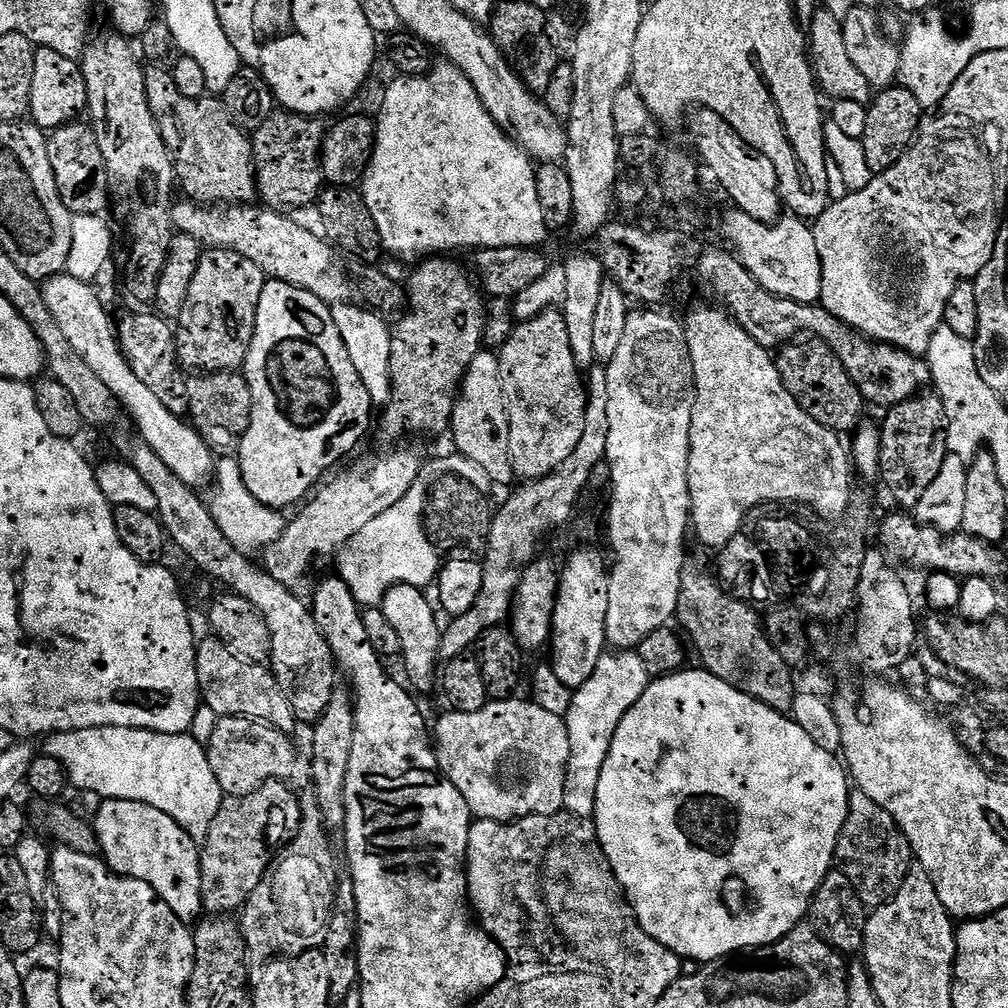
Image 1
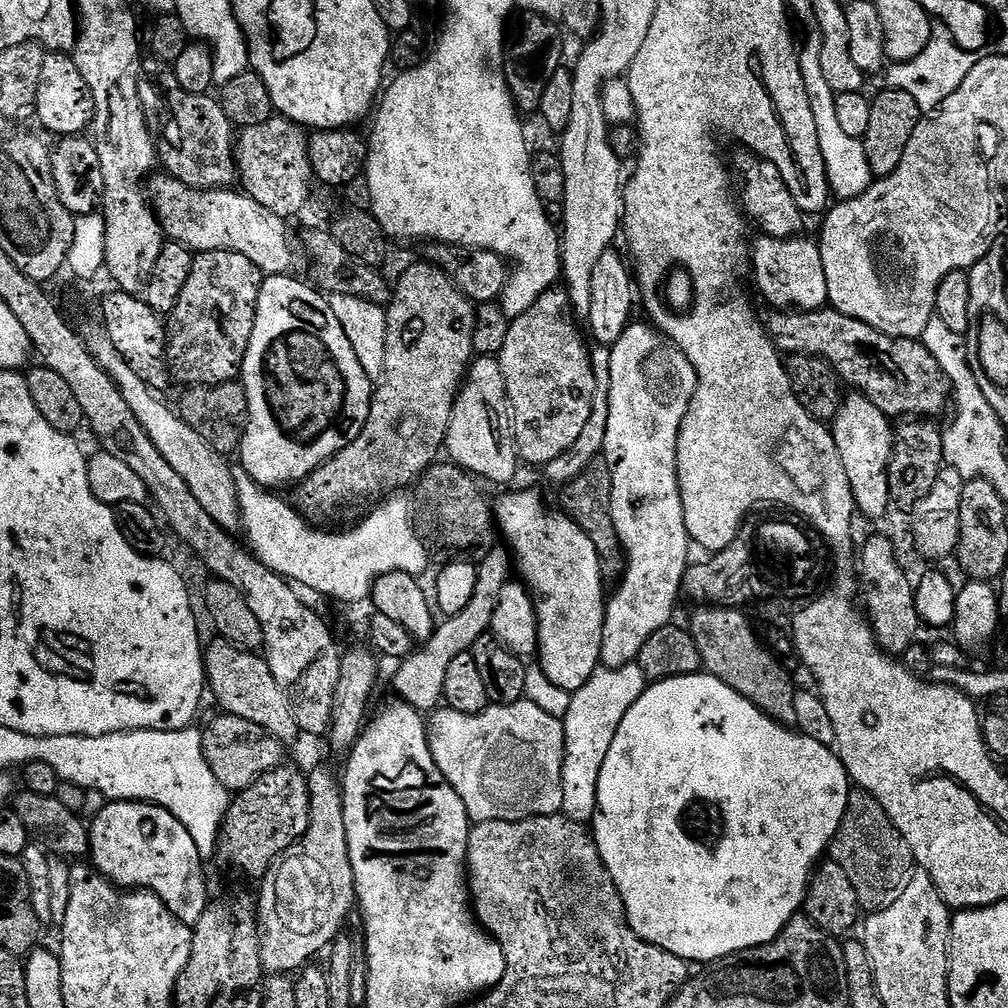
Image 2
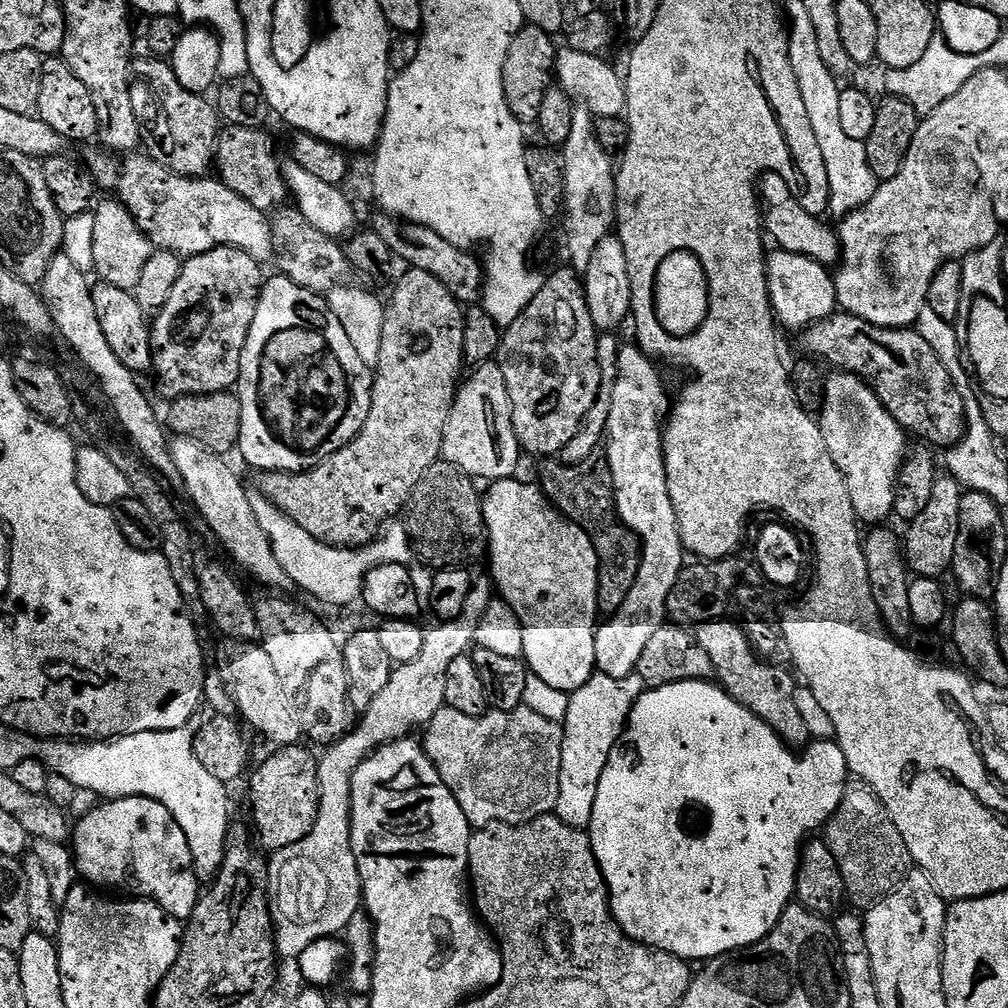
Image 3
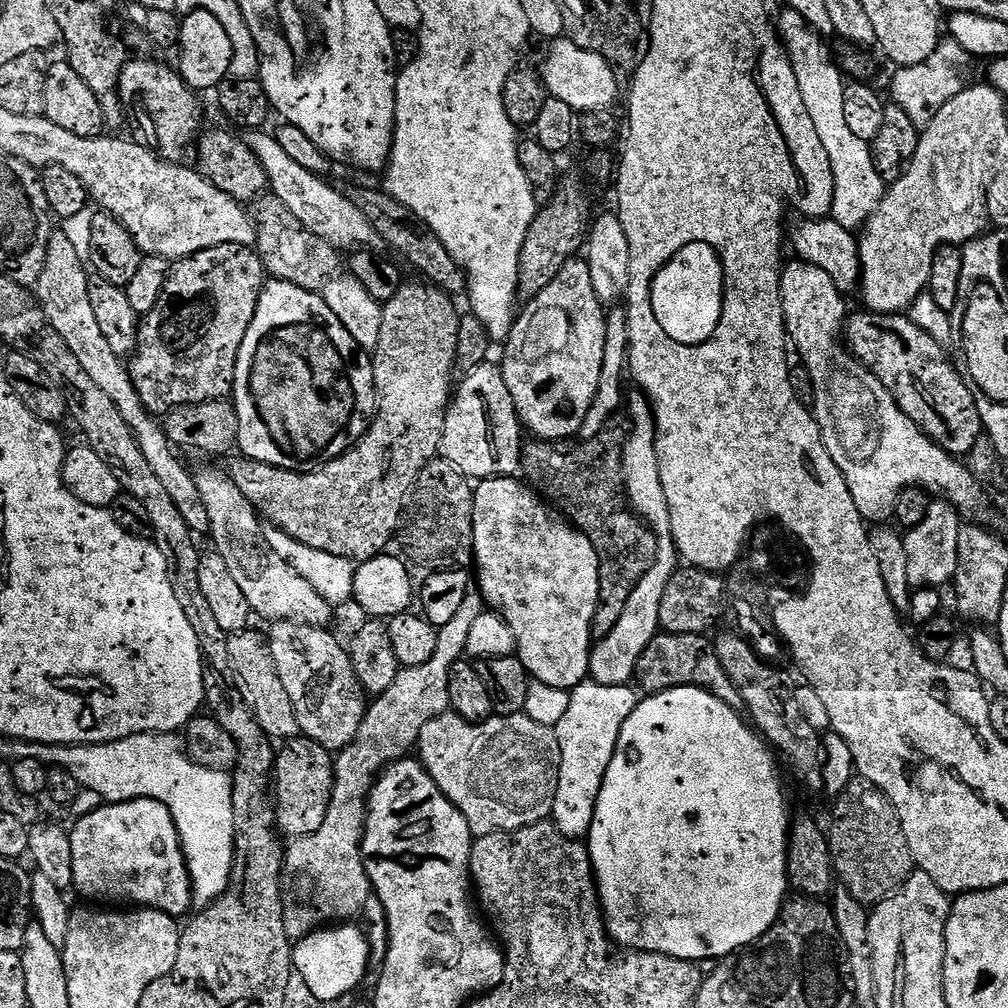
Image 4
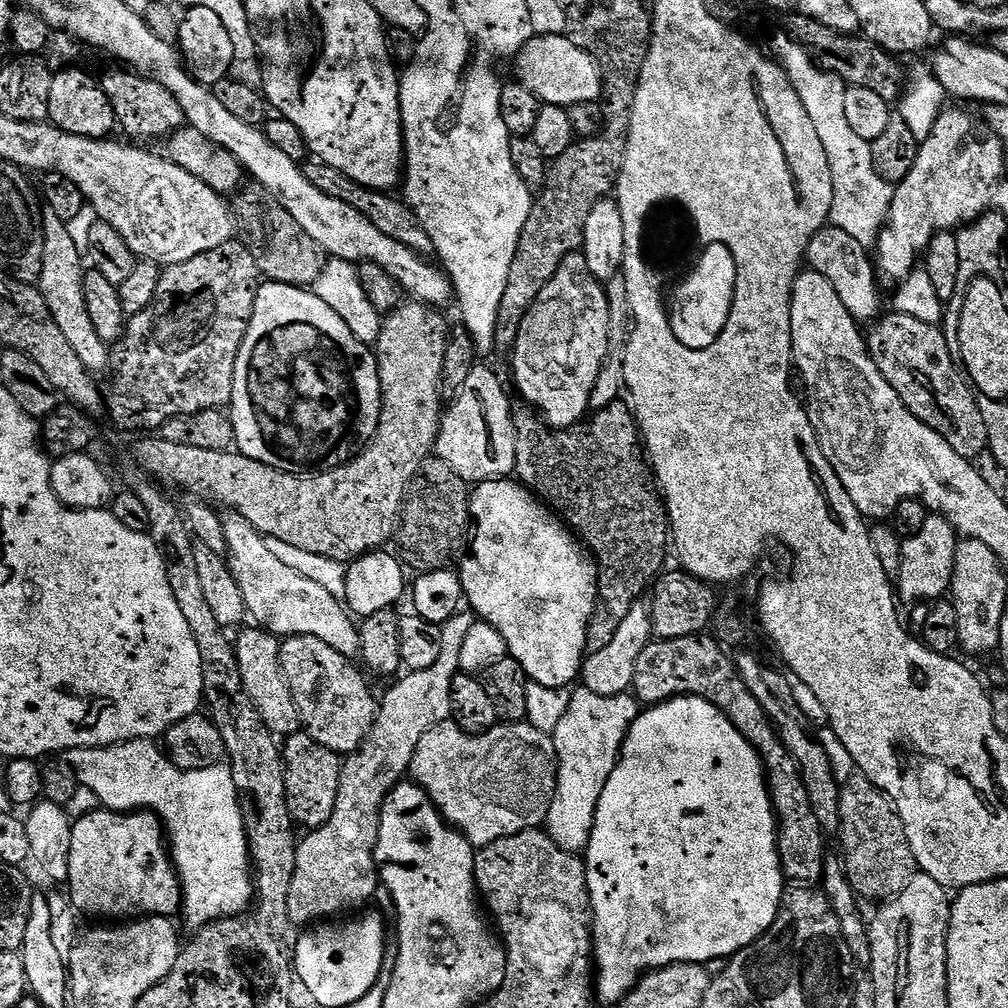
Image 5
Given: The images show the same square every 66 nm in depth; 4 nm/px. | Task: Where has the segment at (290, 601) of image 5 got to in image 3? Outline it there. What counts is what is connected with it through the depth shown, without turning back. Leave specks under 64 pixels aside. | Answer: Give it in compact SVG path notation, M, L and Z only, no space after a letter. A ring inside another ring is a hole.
M184 436L175 437L171 441L171 446L174 466L178 470L182 486L188 490L193 506L200 511L201 518L208 523L209 530L216 535L216 540L224 547L225 554L246 575L253 576L260 584L265 584L268 587L265 589L280 590L280 587L286 584L282 566L278 562L278 558L274 558L274 550L270 546L270 538L266 538L266 530L262 530L262 526L258 526L258 518L254 518L254 506L252 505L250 492L244 489L244 484L236 477L235 470L224 461L227 459L223 455L210 451L208 448L203 448L198 442L187 440Z

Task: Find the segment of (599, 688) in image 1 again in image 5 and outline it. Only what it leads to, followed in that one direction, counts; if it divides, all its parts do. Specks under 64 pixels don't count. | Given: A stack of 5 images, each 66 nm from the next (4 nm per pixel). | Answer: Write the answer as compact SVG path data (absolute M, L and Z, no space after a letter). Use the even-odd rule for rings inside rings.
M583 686L573 691L566 715L562 717L562 722L558 722L555 732L551 733L556 747L556 793L548 811L546 831L554 842L558 842L558 846L562 846L562 850L580 854L587 849L592 837L592 828L596 824L596 811L602 798L602 790L606 790L606 782L618 762L624 739L641 711L641 705L632 694L603 696L594 694Z

